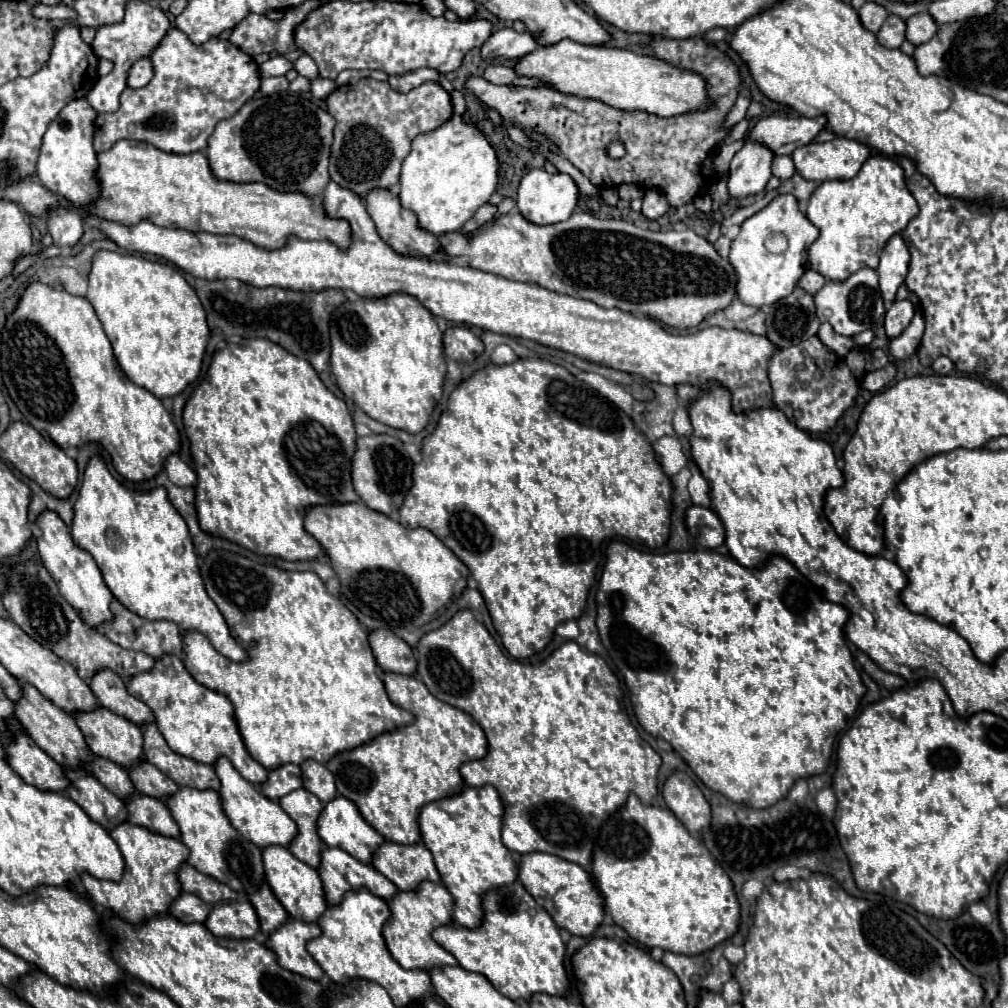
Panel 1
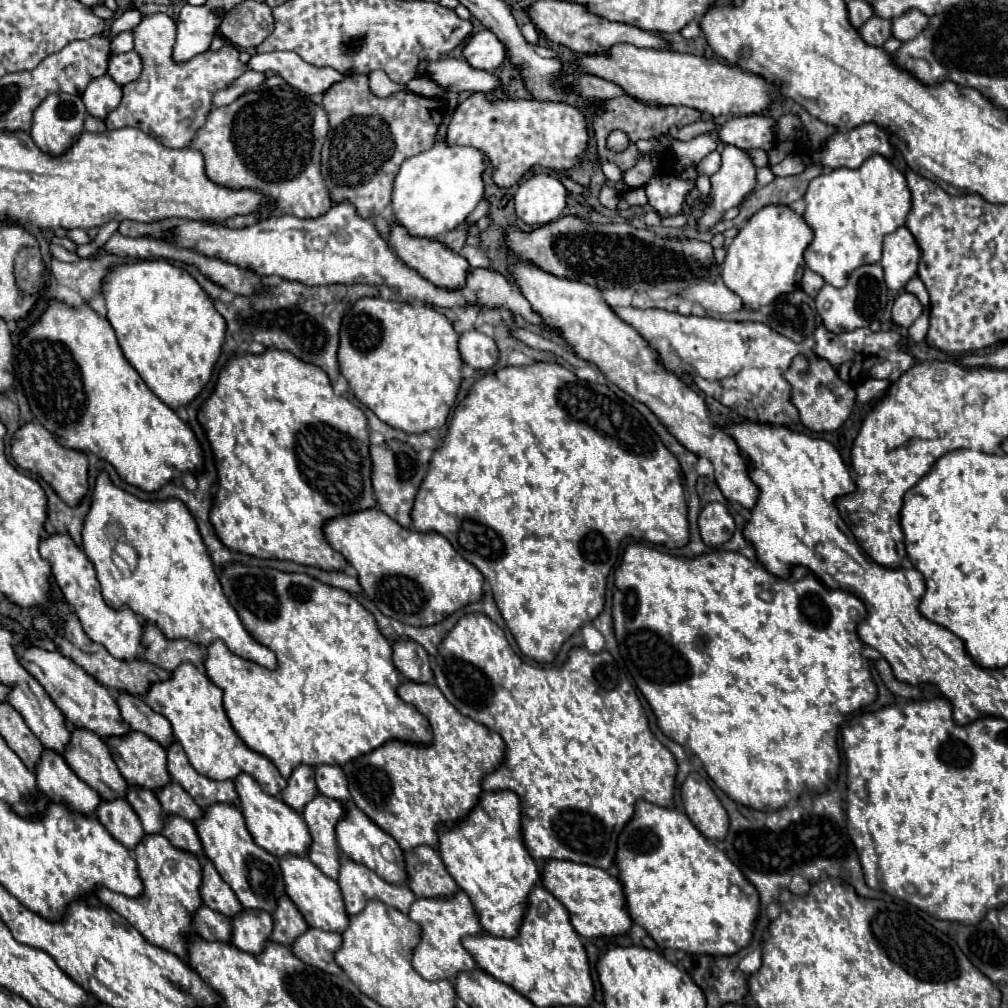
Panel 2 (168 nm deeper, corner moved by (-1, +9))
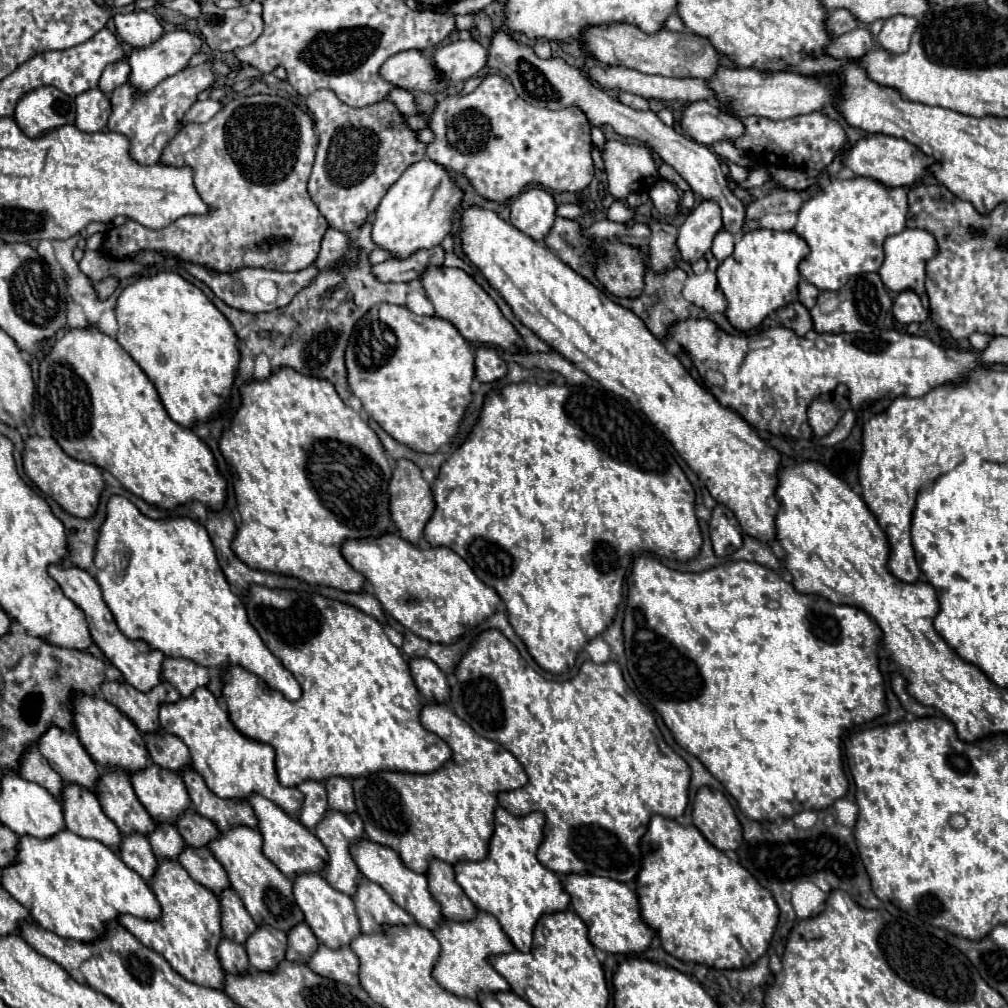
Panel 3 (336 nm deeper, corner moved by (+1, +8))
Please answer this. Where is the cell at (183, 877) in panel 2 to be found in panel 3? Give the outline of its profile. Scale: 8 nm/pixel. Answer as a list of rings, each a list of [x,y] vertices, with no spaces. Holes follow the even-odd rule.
[[[159,859],[157,869],[149,881],[151,891],[155,893],[159,905],[161,905],[161,917],[155,921],[139,919],[135,915],[119,915],[119,923],[139,941],[161,953],[171,967],[183,975],[185,979],[211,987],[211,989],[223,989],[223,967],[217,963],[215,947],[217,939],[221,939],[221,925],[219,925],[219,903],[217,895],[203,887],[201,883],[193,881],[189,873],[173,859]]]

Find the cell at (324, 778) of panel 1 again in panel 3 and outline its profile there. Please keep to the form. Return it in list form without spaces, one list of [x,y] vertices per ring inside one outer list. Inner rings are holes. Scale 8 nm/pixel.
[[[329,777],[323,781],[327,789],[327,799],[329,807],[335,811],[355,811],[355,801],[353,801],[353,789],[351,781],[345,777]]]

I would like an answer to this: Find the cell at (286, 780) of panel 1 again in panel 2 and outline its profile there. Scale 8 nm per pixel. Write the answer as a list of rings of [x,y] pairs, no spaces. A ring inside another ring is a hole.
[[[297,766],[287,780],[287,788],[281,794],[281,800],[301,814],[301,810],[319,794],[315,786],[315,770],[311,766]]]

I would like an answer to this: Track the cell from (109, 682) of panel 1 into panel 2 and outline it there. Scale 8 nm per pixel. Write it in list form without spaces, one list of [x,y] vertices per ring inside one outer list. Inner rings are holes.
[[[121,694],[117,704],[119,704],[123,720],[135,732],[143,732],[151,740],[159,742],[163,748],[173,744],[173,730],[171,730],[169,720],[161,714],[155,714],[139,696]]]

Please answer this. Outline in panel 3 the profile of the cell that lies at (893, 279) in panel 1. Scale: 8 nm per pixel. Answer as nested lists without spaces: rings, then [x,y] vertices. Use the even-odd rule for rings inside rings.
[[[903,229],[897,235],[891,235],[885,239],[885,261],[879,269],[879,275],[885,283],[887,289],[901,293],[901,291],[915,291],[915,293],[925,293],[925,263],[937,253],[937,243],[929,231],[921,229]]]

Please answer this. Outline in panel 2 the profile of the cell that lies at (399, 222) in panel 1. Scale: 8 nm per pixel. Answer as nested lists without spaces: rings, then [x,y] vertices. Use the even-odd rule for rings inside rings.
[[[391,222],[391,240],[389,240],[389,244],[397,252],[397,256],[403,260],[405,266],[419,272],[425,280],[429,280],[437,288],[459,290],[459,288],[465,286],[465,278],[471,272],[469,262],[465,258],[461,258],[459,254],[447,250],[441,242],[427,240],[427,238],[413,238],[413,236],[409,236],[409,232],[403,226],[399,226],[397,222]]]

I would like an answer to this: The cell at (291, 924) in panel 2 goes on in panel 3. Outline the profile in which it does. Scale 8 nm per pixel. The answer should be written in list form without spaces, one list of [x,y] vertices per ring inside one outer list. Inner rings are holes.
[[[297,923],[291,931],[287,931],[287,959],[307,963],[309,955],[317,949],[319,941],[309,929],[307,923]]]

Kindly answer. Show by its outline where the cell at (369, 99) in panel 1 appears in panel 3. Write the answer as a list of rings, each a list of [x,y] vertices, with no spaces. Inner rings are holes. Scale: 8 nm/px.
[[[319,89],[307,97],[307,107],[319,133],[309,195],[333,229],[353,235],[375,213],[381,197],[405,167],[425,157],[427,145],[419,141],[417,131],[405,123],[401,111],[387,99],[355,109],[345,105],[331,89]]]

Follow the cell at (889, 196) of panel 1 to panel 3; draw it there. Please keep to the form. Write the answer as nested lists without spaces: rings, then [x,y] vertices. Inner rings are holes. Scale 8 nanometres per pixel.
[[[871,177],[829,179],[799,209],[795,233],[799,233],[811,249],[799,265],[801,275],[819,291],[839,291],[851,275],[879,271],[883,263],[883,241],[905,229],[905,215],[905,187],[887,187]]]

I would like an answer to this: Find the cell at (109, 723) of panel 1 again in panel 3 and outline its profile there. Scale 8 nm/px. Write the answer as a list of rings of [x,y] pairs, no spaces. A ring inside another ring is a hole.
[[[149,763],[145,769],[133,771],[129,779],[135,795],[153,821],[173,823],[173,819],[191,805],[183,779],[175,771],[163,769],[157,763]]]

